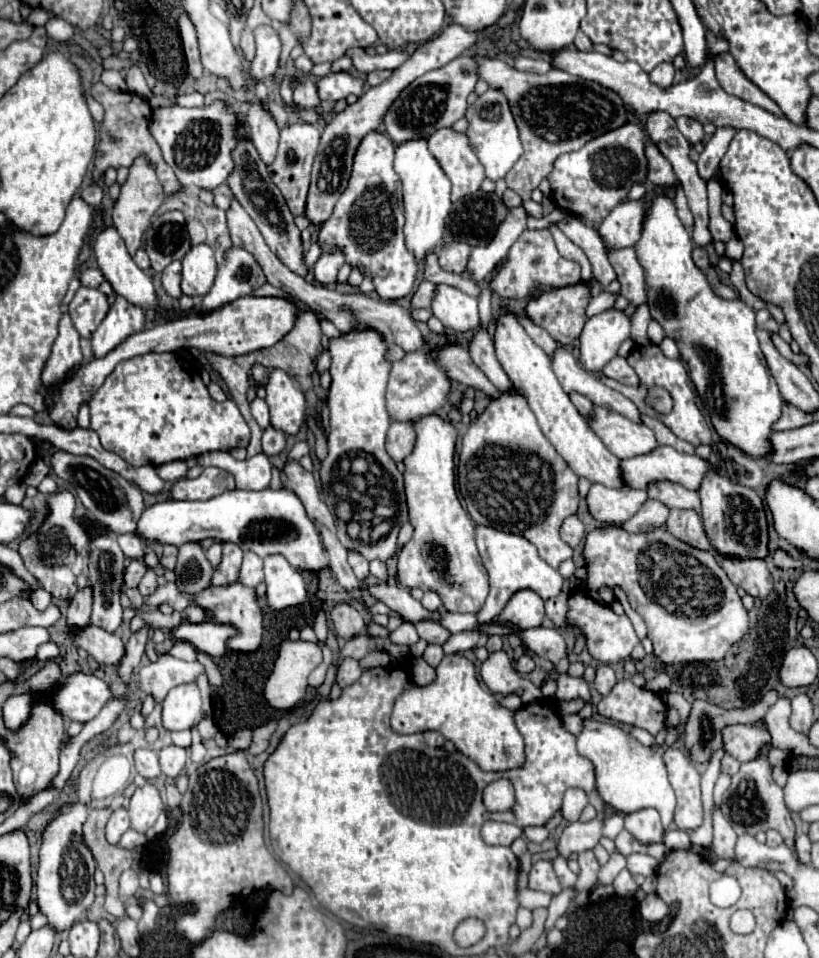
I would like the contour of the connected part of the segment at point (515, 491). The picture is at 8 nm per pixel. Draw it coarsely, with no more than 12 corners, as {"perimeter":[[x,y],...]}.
{"perimeter":[[516,388],[464,434],[476,524],[524,536],[552,568],[578,476]]}

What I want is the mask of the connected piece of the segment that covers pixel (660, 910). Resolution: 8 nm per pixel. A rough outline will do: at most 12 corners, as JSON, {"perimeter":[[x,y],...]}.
{"perimeter":[[651,893],[640,902],[640,914],[648,922],[660,922],[668,906]]}

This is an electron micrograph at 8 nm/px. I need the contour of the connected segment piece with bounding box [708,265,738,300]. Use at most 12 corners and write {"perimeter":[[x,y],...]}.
{"perimeter":[[713,265],[708,268],[708,280],[726,300],[736,300],[734,288],[721,282]]}

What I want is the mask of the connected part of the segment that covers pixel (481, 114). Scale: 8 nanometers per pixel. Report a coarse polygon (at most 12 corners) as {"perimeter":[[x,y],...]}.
{"perimeter":[[504,92],[472,106],[466,134],[490,180],[522,156]]}

